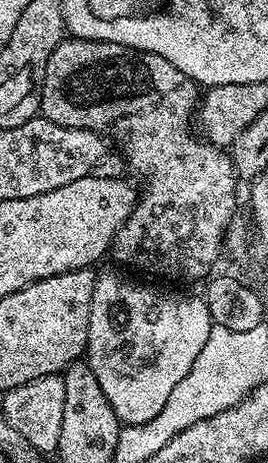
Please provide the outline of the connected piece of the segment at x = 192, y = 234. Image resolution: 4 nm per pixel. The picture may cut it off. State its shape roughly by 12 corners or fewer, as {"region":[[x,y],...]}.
{"region":[[65,37],[40,114],[117,142],[144,177],[111,257],[207,279],[236,214],[198,83]]}

